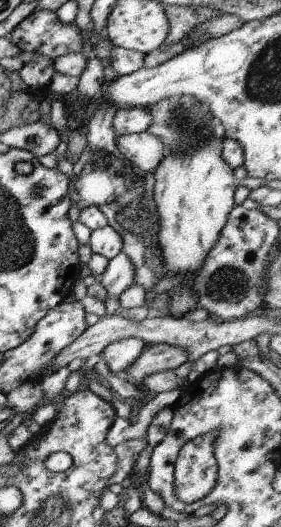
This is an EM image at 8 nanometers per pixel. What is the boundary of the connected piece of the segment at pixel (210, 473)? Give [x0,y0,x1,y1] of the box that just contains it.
[175,431,218,503]

